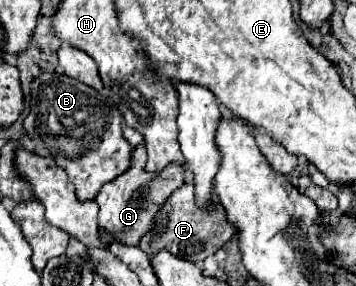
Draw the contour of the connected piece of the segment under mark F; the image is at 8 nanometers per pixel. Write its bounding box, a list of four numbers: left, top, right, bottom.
[139,183,235,263]

